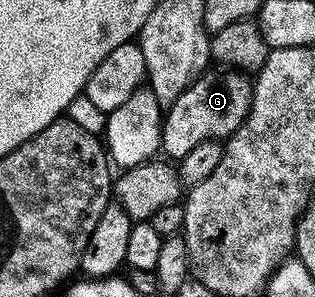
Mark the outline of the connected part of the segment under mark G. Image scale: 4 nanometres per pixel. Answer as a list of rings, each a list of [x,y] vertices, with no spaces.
[[[209,69],[195,79],[167,108],[160,124],[160,151],[169,160],[179,161],[202,141],[227,141],[248,116],[252,104],[253,80],[235,69]]]

